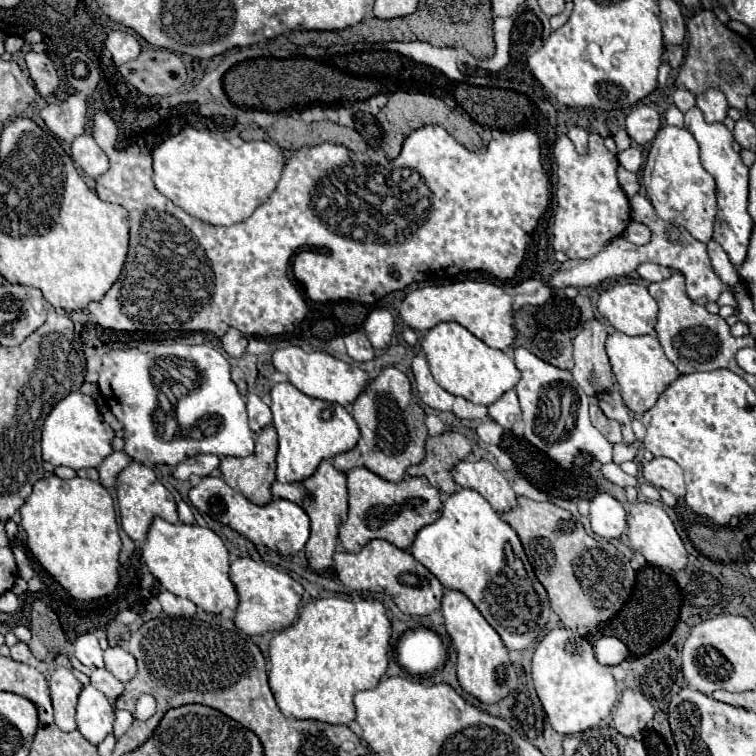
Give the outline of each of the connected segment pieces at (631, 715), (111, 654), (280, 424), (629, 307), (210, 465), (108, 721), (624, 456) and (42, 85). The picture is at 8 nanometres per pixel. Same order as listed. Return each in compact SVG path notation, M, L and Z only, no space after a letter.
M625 689L617 707L613 709L613 727L625 735L631 737L645 729L645 725L653 719L655 709L653 705L643 697L637 689Z
M109 647L105 651L105 667L109 673L113 673L121 683L127 683L135 677L135 657L127 653L121 647Z
M277 383L271 389L273 426L279 435L277 451L277 481L293 483L311 477L317 465L337 453L349 451L359 441L359 427L353 415L339 403L313 399L301 393L291 383Z
M623 283L601 293L599 313L625 335L655 335L657 301L643 285Z
M195 455L185 459L183 463L173 467L173 477L175 479L189 479L189 475L199 475L207 477L219 467L219 457L215 455Z
M85 685L77 703L77 729L91 743L99 745L113 733L115 711L109 699L93 685Z
M635 441L635 445L631 445L631 447L627 447L627 445L623 445L623 443L617 443L617 445L613 447L613 463L621 465L621 463L625 463L625 461L635 459L637 453L639 453L639 449L641 449L641 441Z
M29 51L29 53L25 53L25 63L27 63L29 75L31 75L39 95L43 95L43 97L51 95L59 85L59 77L57 77L53 61L45 53Z

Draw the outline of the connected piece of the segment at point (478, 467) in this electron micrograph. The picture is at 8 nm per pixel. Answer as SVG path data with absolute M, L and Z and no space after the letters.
M461 461L453 467L453 479L461 487L481 493L497 513L509 511L517 505L517 495L509 481L489 461Z

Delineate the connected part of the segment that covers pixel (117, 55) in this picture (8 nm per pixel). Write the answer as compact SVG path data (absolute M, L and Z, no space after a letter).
M111 31L105 41L105 47L111 51L111 59L115 65L129 63L141 51L139 41L129 31Z

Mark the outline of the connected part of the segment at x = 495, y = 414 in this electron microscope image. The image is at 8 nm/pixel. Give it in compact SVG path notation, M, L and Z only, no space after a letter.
M515 389L507 391L493 405L489 405L489 415L502 428L511 431L517 436L523 435L524 423L522 420L522 411L521 407L519 407L519 399L517 399Z

